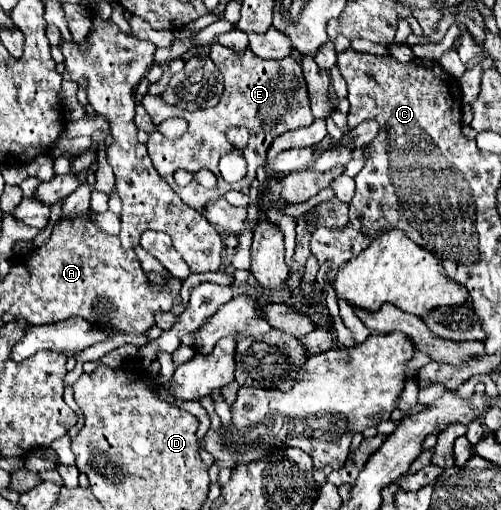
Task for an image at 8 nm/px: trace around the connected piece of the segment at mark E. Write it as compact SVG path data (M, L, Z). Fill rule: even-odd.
M211 45L209 57L213 59L213 63L223 73L223 79L225 79L225 91L221 95L221 101L215 107L211 107L203 113L201 113L201 109L195 113L189 113L185 109L179 109L179 107L173 107L169 103L161 101L161 95L149 95L147 93L143 97L143 107L155 125L161 125L165 119L171 119L171 117L181 117L189 125L187 131L175 141L169 141L159 131L153 131L149 135L147 149L149 149L149 155L151 155L151 161L157 169L157 173L171 185L171 189L189 207L193 207L197 211L203 211L203 207L209 201L223 197L229 189L249 187L251 181L255 179L257 167L265 165L267 151L269 151L269 145L273 143L273 139L285 131L309 127L315 121L315 117L311 113L311 105L309 105L309 91L305 85L303 69L293 57L273 61L273 59L257 57L251 49L245 49L245 53L233 53L233 49L213 47L213 45ZM229 125L243 125L249 129L249 147L243 151L243 157L247 161L247 175L237 183L227 183L219 175L219 169L217 169L221 155L235 151L235 147L225 137L225 129ZM177 169L185 169L191 173L197 173L199 169L209 169L217 177L217 187L205 189L197 179L193 179L185 187L179 187L173 179L173 173Z

